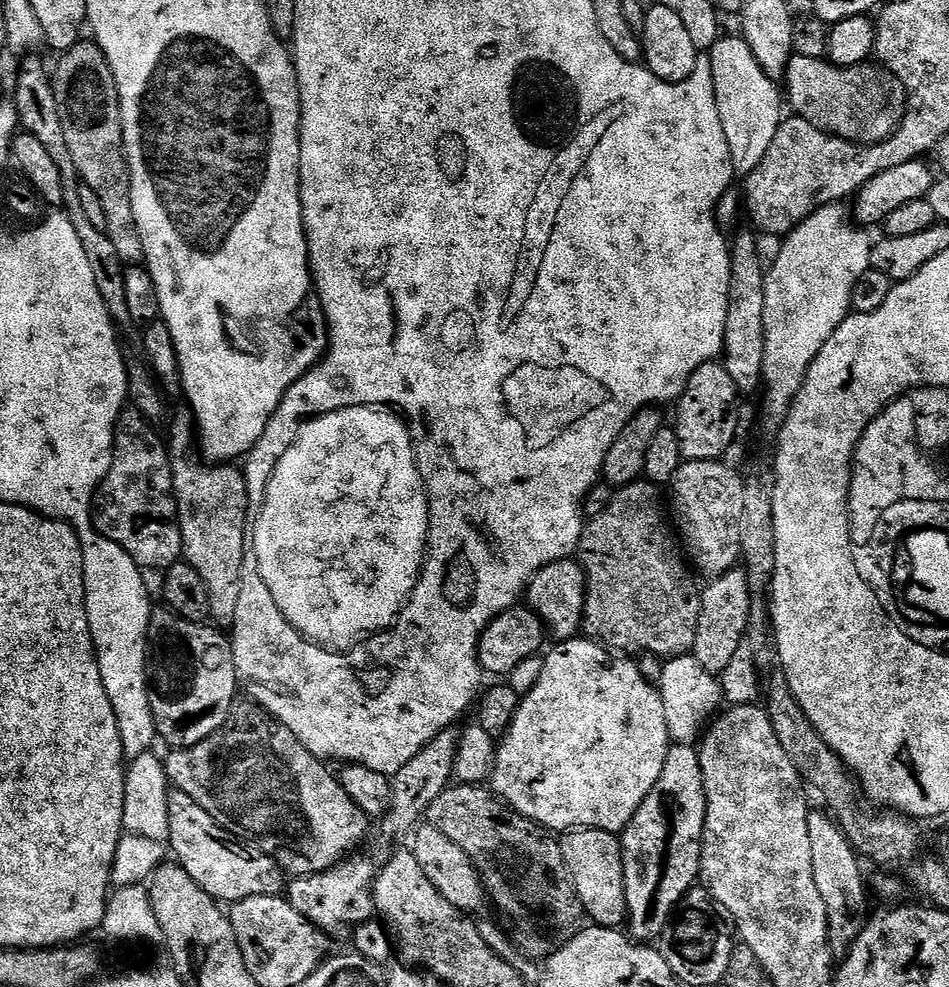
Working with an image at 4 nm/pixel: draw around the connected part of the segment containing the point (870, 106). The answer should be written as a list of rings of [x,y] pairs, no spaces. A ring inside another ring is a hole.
[[[793,55],[782,84],[786,89],[787,107],[792,107],[795,115],[818,126],[818,130],[856,144],[878,144],[887,140],[900,127],[908,111],[908,91],[904,83],[895,72],[876,62],[839,68],[827,59]]]

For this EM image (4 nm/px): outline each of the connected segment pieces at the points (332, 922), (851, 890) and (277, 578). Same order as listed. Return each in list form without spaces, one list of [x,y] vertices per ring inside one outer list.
[[[353,854],[343,864],[335,868],[319,872],[313,876],[295,877],[287,885],[286,898],[300,914],[306,917],[315,928],[325,936],[335,938],[339,932],[347,933],[358,924],[377,915],[376,911],[376,878],[378,863],[372,856]]]
[[[816,810],[809,811],[808,814],[808,825],[810,826],[810,862],[814,862],[814,882],[818,885],[818,890],[822,893],[822,902],[826,902],[826,922],[828,923],[828,949],[832,952],[833,957],[843,958],[847,956],[848,951],[854,946],[854,942],[858,938],[858,934],[862,934],[865,924],[868,923],[870,919],[870,911],[868,912],[868,892],[870,896],[870,888],[864,885],[864,872],[860,869],[860,864],[862,865],[861,857],[858,855],[855,848],[852,847],[850,841],[848,841],[848,835],[840,829],[839,824],[836,823],[835,819],[827,811],[821,810],[821,812],[816,812]]]
[[[376,406],[343,408],[306,421],[300,428],[299,438],[292,443],[290,450],[286,450],[286,454],[282,454],[282,462],[278,462],[270,478],[270,486],[262,502],[262,514],[258,514],[250,528],[250,552],[256,555],[255,571],[260,573],[260,580],[266,582],[274,602],[278,602],[278,610],[282,610],[294,630],[298,630],[312,643],[329,650],[351,650],[368,637],[396,623],[397,616],[403,612],[404,605],[412,596],[416,579],[424,566],[427,547],[428,493],[424,490],[424,479],[420,477],[416,465],[416,451],[412,449],[409,425],[399,415]]]

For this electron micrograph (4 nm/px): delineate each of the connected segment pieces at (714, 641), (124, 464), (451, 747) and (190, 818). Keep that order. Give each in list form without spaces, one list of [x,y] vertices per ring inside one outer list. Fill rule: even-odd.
[[[737,566],[724,576],[713,579],[700,593],[700,613],[698,614],[698,634],[694,638],[691,655],[706,671],[719,674],[734,658],[738,646],[745,643],[750,622],[750,582],[748,573]]]
[[[135,410],[120,413],[112,447],[112,465],[92,501],[92,526],[100,535],[118,542],[141,570],[167,570],[184,551],[172,489],[172,471],[163,439],[146,417]]]
[[[455,727],[448,728],[445,732],[439,732],[433,740],[402,770],[398,770],[390,778],[392,785],[392,807],[383,817],[384,832],[388,836],[404,836],[413,831],[425,819],[428,807],[449,788],[454,780],[454,762],[456,761],[456,746],[458,732]]]
[[[169,791],[169,838],[171,855],[175,863],[213,896],[218,902],[235,902],[255,896],[278,896],[285,891],[286,873],[270,854],[260,848],[249,847],[239,836],[231,836],[190,794]]]

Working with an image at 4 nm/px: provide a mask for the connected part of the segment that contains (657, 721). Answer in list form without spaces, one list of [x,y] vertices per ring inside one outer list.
[[[577,638],[557,643],[555,647],[552,653],[544,656],[542,678],[538,678],[538,686],[534,686],[534,690],[530,690],[527,696],[521,699],[516,716],[512,719],[512,725],[499,741],[490,777],[491,791],[518,814],[530,818],[535,824],[541,824],[543,828],[556,834],[563,834],[574,828],[601,828],[607,832],[619,833],[628,825],[630,818],[634,818],[646,794],[654,790],[654,782],[662,778],[662,766],[666,766],[670,737],[666,710],[663,709],[663,698],[660,696],[659,687],[646,681],[631,659],[613,654],[603,644],[597,644],[595,640]]]

